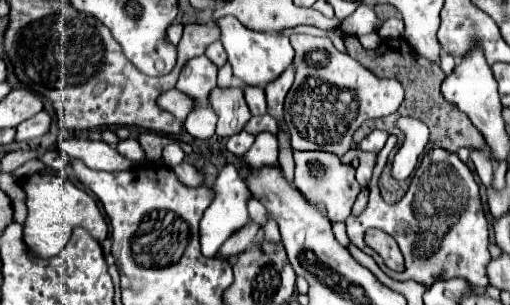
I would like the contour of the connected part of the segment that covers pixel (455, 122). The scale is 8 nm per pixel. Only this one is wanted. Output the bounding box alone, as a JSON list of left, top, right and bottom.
[342,35,490,155]

